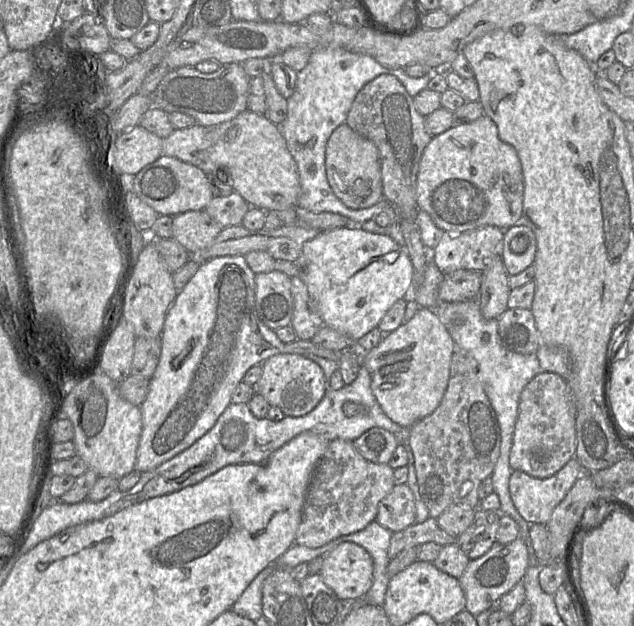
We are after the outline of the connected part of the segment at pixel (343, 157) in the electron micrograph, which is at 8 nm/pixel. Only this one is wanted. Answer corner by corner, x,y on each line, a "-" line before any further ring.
346,123
339,125
327,141
325,168
327,180
334,194
349,208
369,208
383,199
378,148

